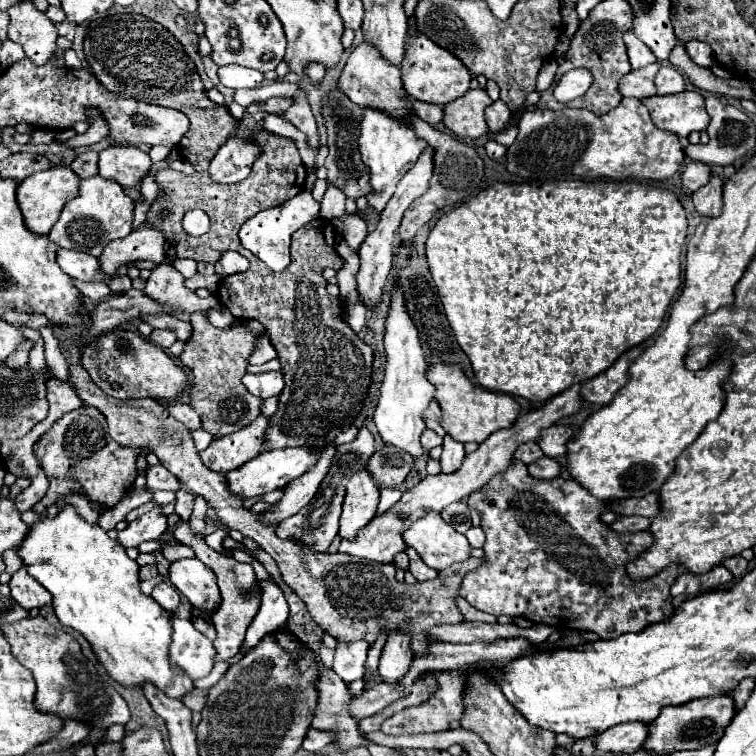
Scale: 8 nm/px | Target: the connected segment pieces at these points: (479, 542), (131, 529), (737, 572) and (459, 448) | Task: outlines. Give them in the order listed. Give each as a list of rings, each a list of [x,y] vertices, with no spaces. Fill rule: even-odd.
[[[471,528],[471,530],[465,532],[465,536],[467,536],[467,540],[473,548],[481,548],[485,544],[485,534],[483,534],[481,528]]]
[[[153,504],[149,512],[145,512],[141,518],[133,520],[123,532],[119,532],[119,542],[125,548],[139,546],[141,542],[159,540],[167,532],[167,528],[169,528],[167,516],[163,514],[159,504]]]
[[[733,556],[733,558],[723,560],[723,566],[725,566],[725,568],[727,568],[735,578],[739,578],[739,576],[743,576],[743,574],[747,572],[749,562],[747,562],[743,556]]]
[[[445,436],[443,438],[443,454],[441,454],[443,472],[459,470],[461,462],[463,462],[463,456],[465,456],[463,444],[455,444],[455,440],[451,440],[451,436]]]

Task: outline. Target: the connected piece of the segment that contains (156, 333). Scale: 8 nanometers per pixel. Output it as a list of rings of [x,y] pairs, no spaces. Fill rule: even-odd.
[[[153,330],[149,336],[157,346],[161,346],[163,350],[167,350],[173,342],[177,342],[177,336],[171,330]]]

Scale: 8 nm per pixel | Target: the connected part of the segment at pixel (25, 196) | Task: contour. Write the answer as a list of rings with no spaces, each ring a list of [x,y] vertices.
[[[65,164],[51,166],[49,170],[35,172],[27,180],[23,180],[17,188],[17,202],[23,212],[27,228],[31,228],[35,234],[49,234],[51,226],[57,222],[61,208],[73,200],[79,194],[79,176]]]

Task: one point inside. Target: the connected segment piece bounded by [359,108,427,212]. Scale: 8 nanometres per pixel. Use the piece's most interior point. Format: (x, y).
(388, 145)

